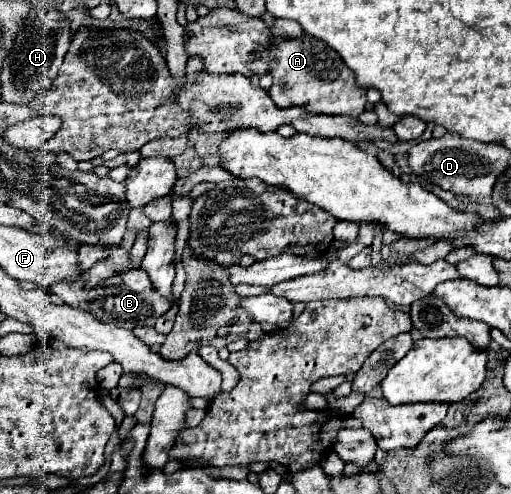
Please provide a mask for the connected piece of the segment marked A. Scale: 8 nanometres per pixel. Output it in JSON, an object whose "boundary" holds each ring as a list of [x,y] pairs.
{"boundary":[[[303,35],[301,39],[273,37],[273,41],[275,47],[271,49],[271,55],[275,55],[275,67],[271,73],[273,85],[269,95],[275,105],[297,105],[305,111],[319,111],[323,115],[349,115],[351,119],[357,119],[365,111],[365,89],[355,85],[355,75],[331,47],[309,35]]]}

